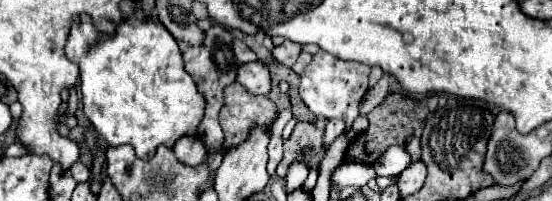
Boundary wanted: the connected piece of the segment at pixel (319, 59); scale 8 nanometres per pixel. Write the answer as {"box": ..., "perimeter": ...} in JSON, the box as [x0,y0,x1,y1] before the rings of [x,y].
{"box":[300,51,370,141],"perimeter":[[[318,51],[318,53],[314,53],[310,65],[302,73],[300,97],[316,117],[344,119],[346,133],[350,135],[350,141],[352,141],[356,135],[352,131],[352,121],[358,117],[358,105],[360,105],[364,93],[368,91],[368,73],[370,73],[368,65],[354,63],[354,61],[342,61],[326,51]]]}

